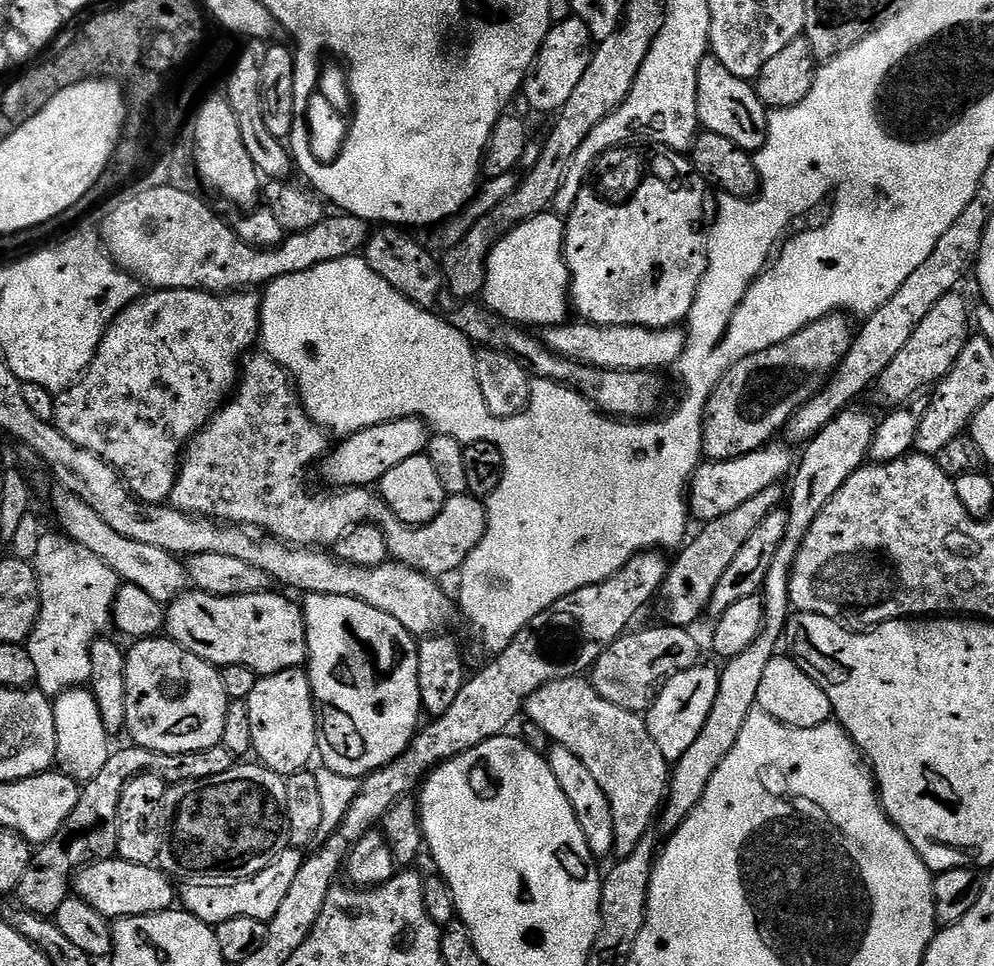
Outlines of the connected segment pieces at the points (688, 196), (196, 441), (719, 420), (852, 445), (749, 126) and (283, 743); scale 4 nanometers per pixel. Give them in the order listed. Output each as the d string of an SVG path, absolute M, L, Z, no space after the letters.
M621 146L618 148L612 149L611 152L607 153L599 161L598 169L600 172L593 171L590 176L591 182L585 182L582 186L582 190L578 194L578 198L574 202L572 207L572 213L566 217L566 223L564 225L564 261L568 267L568 279L570 281L570 304L574 309L575 315L576 312L581 321L597 324L598 326L638 326L639 328L675 328L677 326L683 325L687 321L690 310L694 306L696 301L696 295L698 294L698 286L702 282L702 278L706 274L708 269L708 246L706 243L706 220L704 224L704 195L710 191L709 185L706 183L705 177L701 176L699 172L696 171L695 164L692 163L691 159L687 155L673 152L671 150L661 150L656 146L644 146L644 148L639 152L639 147L636 146Z
M266 354L256 355L249 355L243 361L240 379L231 399L184 449L170 497L171 507L197 518L231 522L236 526L255 526L261 533L285 544L317 550L331 549L341 536L345 536L357 524L374 524L382 530L388 555L397 564L405 564L433 578L441 578L447 572L455 573L463 568L466 558L480 545L486 534L488 509L485 501L471 494L448 496L440 513L429 524L409 526L390 511L386 502L371 487L308 492L308 467L316 463L319 465L327 457L330 451L329 437L306 414L300 394L287 370Z
M844 314L823 316L798 330L798 334L786 338L786 342L778 342L778 346L770 346L770 350L758 350L758 354L750 354L750 358L733 366L722 382L718 382L704 411L704 456L709 461L742 458L765 447L775 437L772 436L775 432L783 433L787 429L788 419L811 396L818 395L825 388L842 358L846 358L851 350L854 335L854 324L852 328L851 322Z
M860 406L849 407L847 410L839 412L813 440L808 441L806 447L801 451L805 451L801 456L799 453L798 463L790 476L792 489L789 487L786 492L786 511L788 514L786 538L782 538L782 546L778 546L778 554L774 554L774 563L770 565L770 574L766 574L766 582L762 589L764 625L758 638L754 638L754 642L750 642L750 646L746 646L746 650L742 654L727 661L723 665L724 668L719 669L718 695L714 698L710 718L706 718L706 726L702 726L702 734L698 734L698 738L690 745L690 750L686 750L686 754L682 754L682 758L678 758L671 765L668 795L664 797L664 807L661 808L658 817L658 828L661 833L663 833L662 831L664 834L677 832L682 826L682 822L686 822L686 818L690 818L694 806L698 806L698 802L702 802L702 794L706 794L706 786L710 786L710 778L714 778L714 770L718 770L718 766L722 766L726 754L730 754L730 750L734 750L734 742L738 742L738 734L742 734L742 726L746 726L746 718L750 718L750 714L757 707L756 699L758 698L758 686L762 682L762 674L765 672L766 666L770 666L770 662L778 654L776 643L779 645L783 641L784 627L788 625L789 615L793 611L792 599L790 598L790 574L798 550L802 546L810 526L814 526L814 518L818 518L818 514L822 514L822 506L826 506L826 502L830 502L830 498L834 498L834 494L838 494L838 490L842 490L846 478L850 478L850 474L854 474L859 468L864 467L869 459L868 451L876 433L877 423L877 417L874 418L870 413L863 412Z
M709 54L696 68L696 105L698 118L707 131L730 138L749 154L763 149L768 142L768 118L764 104L758 98L755 87L749 81L738 78Z
M303 667L287 668L278 674L261 676L247 698L250 730L254 738L252 752L263 767L289 777L303 772L318 752L318 717L312 687Z

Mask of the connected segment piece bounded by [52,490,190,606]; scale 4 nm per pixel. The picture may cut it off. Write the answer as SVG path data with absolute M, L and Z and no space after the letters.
M56 490L52 496L52 508L56 511L59 531L63 535L78 542L78 546L86 546L90 554L98 554L98 558L102 558L102 562L106 562L106 566L110 566L110 570L114 570L114 574L118 574L123 583L138 586L138 590L144 590L159 604L171 604L189 587L187 567L171 552L158 550L158 546L146 546L146 542L134 542L118 534L74 494Z

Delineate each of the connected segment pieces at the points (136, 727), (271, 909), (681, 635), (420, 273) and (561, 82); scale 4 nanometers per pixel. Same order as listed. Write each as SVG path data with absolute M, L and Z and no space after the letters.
M163 635L137 640L131 646L126 652L124 723L127 735L132 735L131 743L162 754L210 750L221 743L230 701L222 690L220 668Z
M291 846L284 848L266 870L254 874L250 878L242 878L231 882L184 882L178 888L178 900L183 911L194 914L202 922L213 926L222 922L230 922L230 918L254 918L269 921L278 914L278 906L286 898L290 885L298 870L302 870L305 853Z
M659 627L625 632L592 665L590 683L606 702L614 702L614 706L622 706L622 710L647 713L674 674L682 674L682 670L690 670L701 663L700 644L689 629Z
M380 226L369 231L362 249L364 261L370 270L374 270L374 274L378 274L378 278L386 278L386 282L390 282L390 286L394 286L394 290L398 290L407 300L419 308L435 309L436 299L446 288L441 261L437 257L435 260L418 241L408 236L411 235L407 231L396 226Z
M578 19L563 20L561 24L552 24L544 33L540 42L540 51L535 61L524 77L522 94L532 107L533 113L552 112L559 113L562 106L574 94L578 82L582 82L582 74L586 74L588 61L592 59L594 41L588 31L586 22Z

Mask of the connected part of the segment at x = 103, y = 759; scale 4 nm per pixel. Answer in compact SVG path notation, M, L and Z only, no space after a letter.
M81 686L55 697L53 708L57 769L66 773L72 780L88 783L90 778L94 778L102 767L106 766L112 753L112 745L108 742L110 734L105 730L97 700L89 689Z

